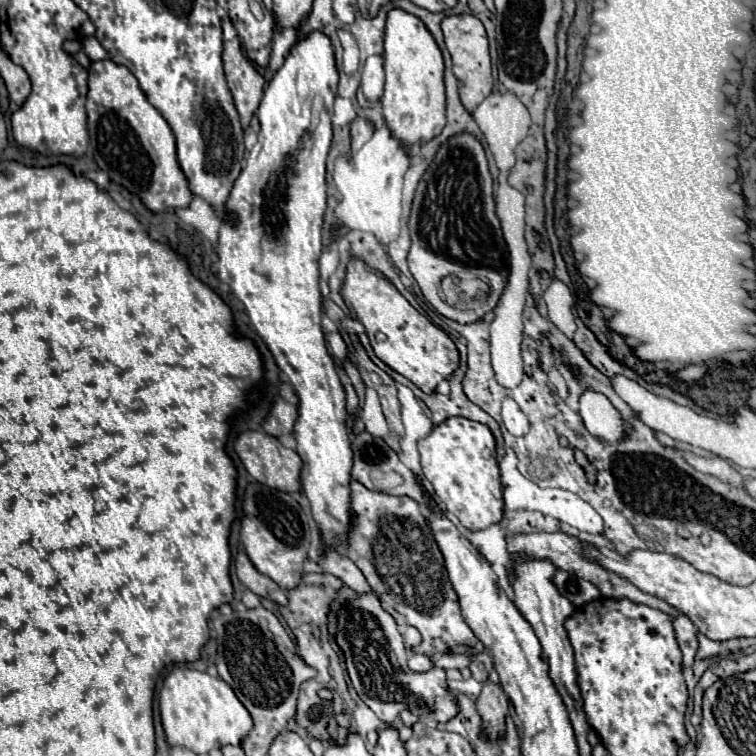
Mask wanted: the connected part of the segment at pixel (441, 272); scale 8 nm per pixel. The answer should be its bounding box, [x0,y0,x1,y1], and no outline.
[408,133,508,321]

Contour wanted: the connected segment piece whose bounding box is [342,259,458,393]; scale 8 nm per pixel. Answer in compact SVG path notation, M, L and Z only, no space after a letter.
M350 259L342 285L346 305L366 327L376 357L410 379L424 393L434 393L436 385L458 369L458 349L454 341L440 327L432 325L424 315L420 315L382 273L372 273L372 269L366 267L368 265L364 261Z

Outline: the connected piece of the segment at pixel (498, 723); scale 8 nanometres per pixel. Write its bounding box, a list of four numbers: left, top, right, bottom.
[476,681,508,735]

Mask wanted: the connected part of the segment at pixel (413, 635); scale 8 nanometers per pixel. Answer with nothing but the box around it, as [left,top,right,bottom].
[404,626,421,648]

